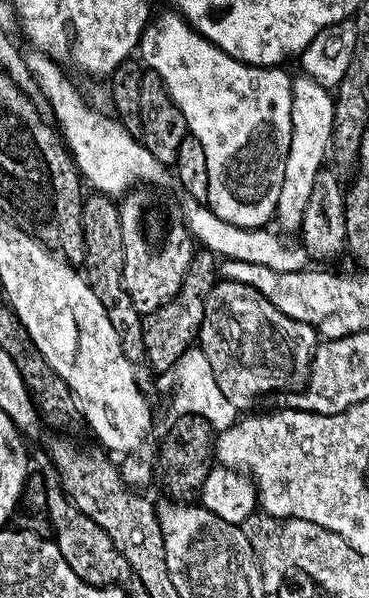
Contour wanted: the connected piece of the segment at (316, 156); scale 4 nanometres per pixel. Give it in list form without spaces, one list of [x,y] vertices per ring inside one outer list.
[[[297,74],[291,80],[291,146],[283,166],[283,186],[279,186],[279,198],[275,213],[276,223],[281,223],[280,231],[296,233],[303,222],[303,206],[311,194],[317,173],[322,171],[324,160],[333,139],[333,102],[330,89],[324,88],[311,77]]]

